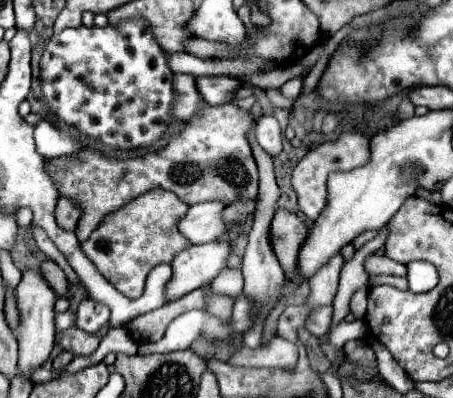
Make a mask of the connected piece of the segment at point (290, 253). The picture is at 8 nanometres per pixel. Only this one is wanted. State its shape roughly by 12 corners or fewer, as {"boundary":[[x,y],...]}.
{"boundary":[[276,210],[270,242],[286,276],[296,268],[308,226],[288,210]]}

